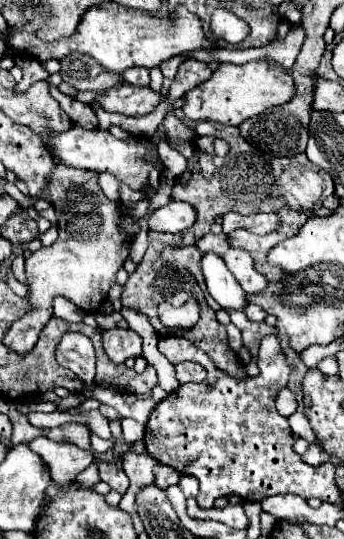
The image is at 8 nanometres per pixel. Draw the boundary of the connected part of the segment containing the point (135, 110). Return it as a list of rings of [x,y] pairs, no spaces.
[[[121,84],[121,88],[111,88],[101,100],[97,100],[107,112],[119,112],[125,116],[145,116],[165,100],[163,94],[151,88],[133,88],[131,84]]]

